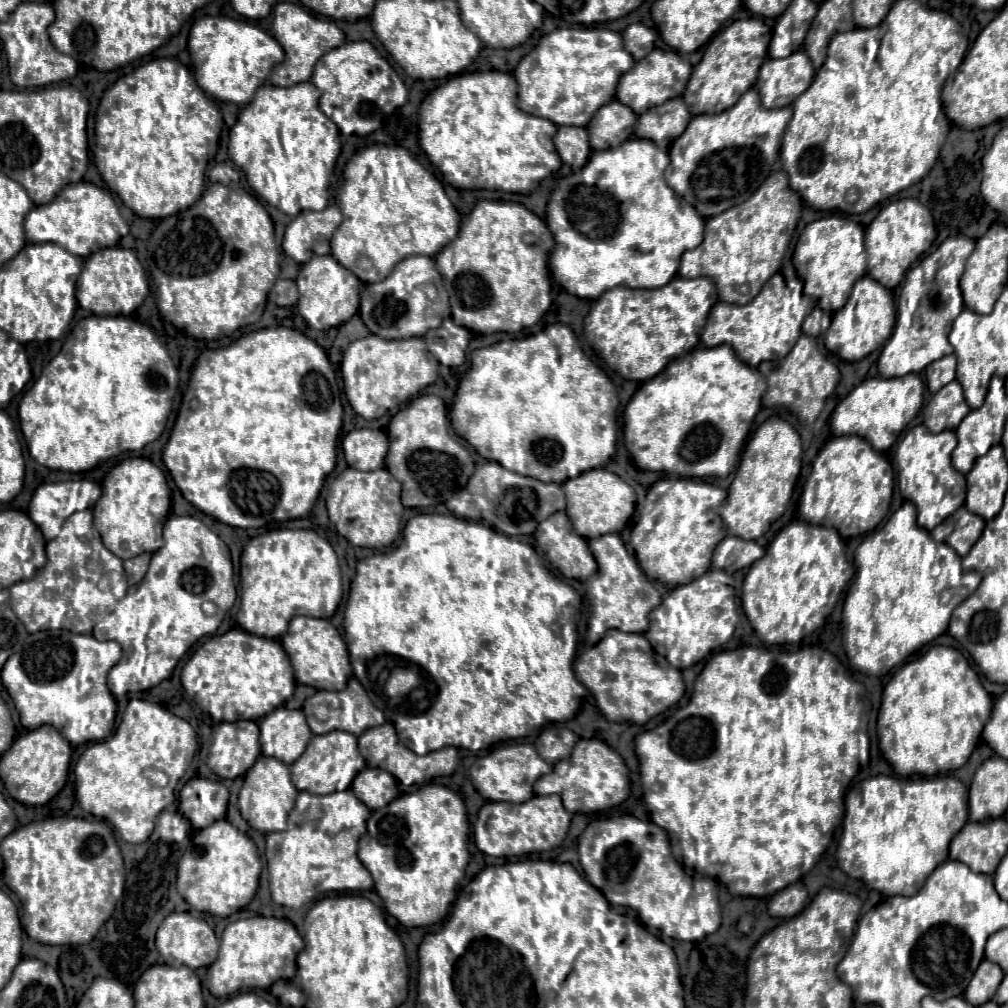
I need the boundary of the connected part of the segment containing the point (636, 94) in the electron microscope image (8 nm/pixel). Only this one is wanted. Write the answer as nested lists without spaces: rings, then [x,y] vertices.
[[[654,49],[642,61],[638,61],[634,65],[634,69],[630,69],[628,73],[624,73],[620,77],[618,89],[616,89],[616,99],[622,101],[630,109],[634,109],[634,113],[640,115],[646,109],[662,105],[664,101],[668,101],[672,97],[680,97],[684,93],[684,87],[686,87],[688,79],[690,79],[690,71],[692,71],[690,61],[682,59],[676,51]]]

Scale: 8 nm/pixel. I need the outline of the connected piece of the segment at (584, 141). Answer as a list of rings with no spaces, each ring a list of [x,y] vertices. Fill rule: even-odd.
[[[559,126],[554,135],[554,145],[562,161],[572,169],[584,167],[592,151],[588,145],[588,131],[584,127]]]

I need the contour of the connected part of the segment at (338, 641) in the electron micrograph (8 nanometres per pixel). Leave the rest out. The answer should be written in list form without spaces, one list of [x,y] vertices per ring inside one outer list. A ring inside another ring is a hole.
[[[294,617],[290,621],[288,633],[282,637],[282,647],[290,657],[290,663],[294,667],[294,677],[298,683],[304,683],[316,689],[326,689],[326,691],[340,691],[346,687],[352,675],[348,647],[328,619]]]

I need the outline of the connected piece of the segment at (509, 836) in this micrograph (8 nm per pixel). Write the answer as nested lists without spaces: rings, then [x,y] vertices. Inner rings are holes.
[[[534,795],[526,803],[510,805],[488,801],[474,825],[474,841],[476,847],[492,857],[513,857],[526,853],[540,853],[558,847],[568,833],[572,815],[562,807],[560,795]]]

